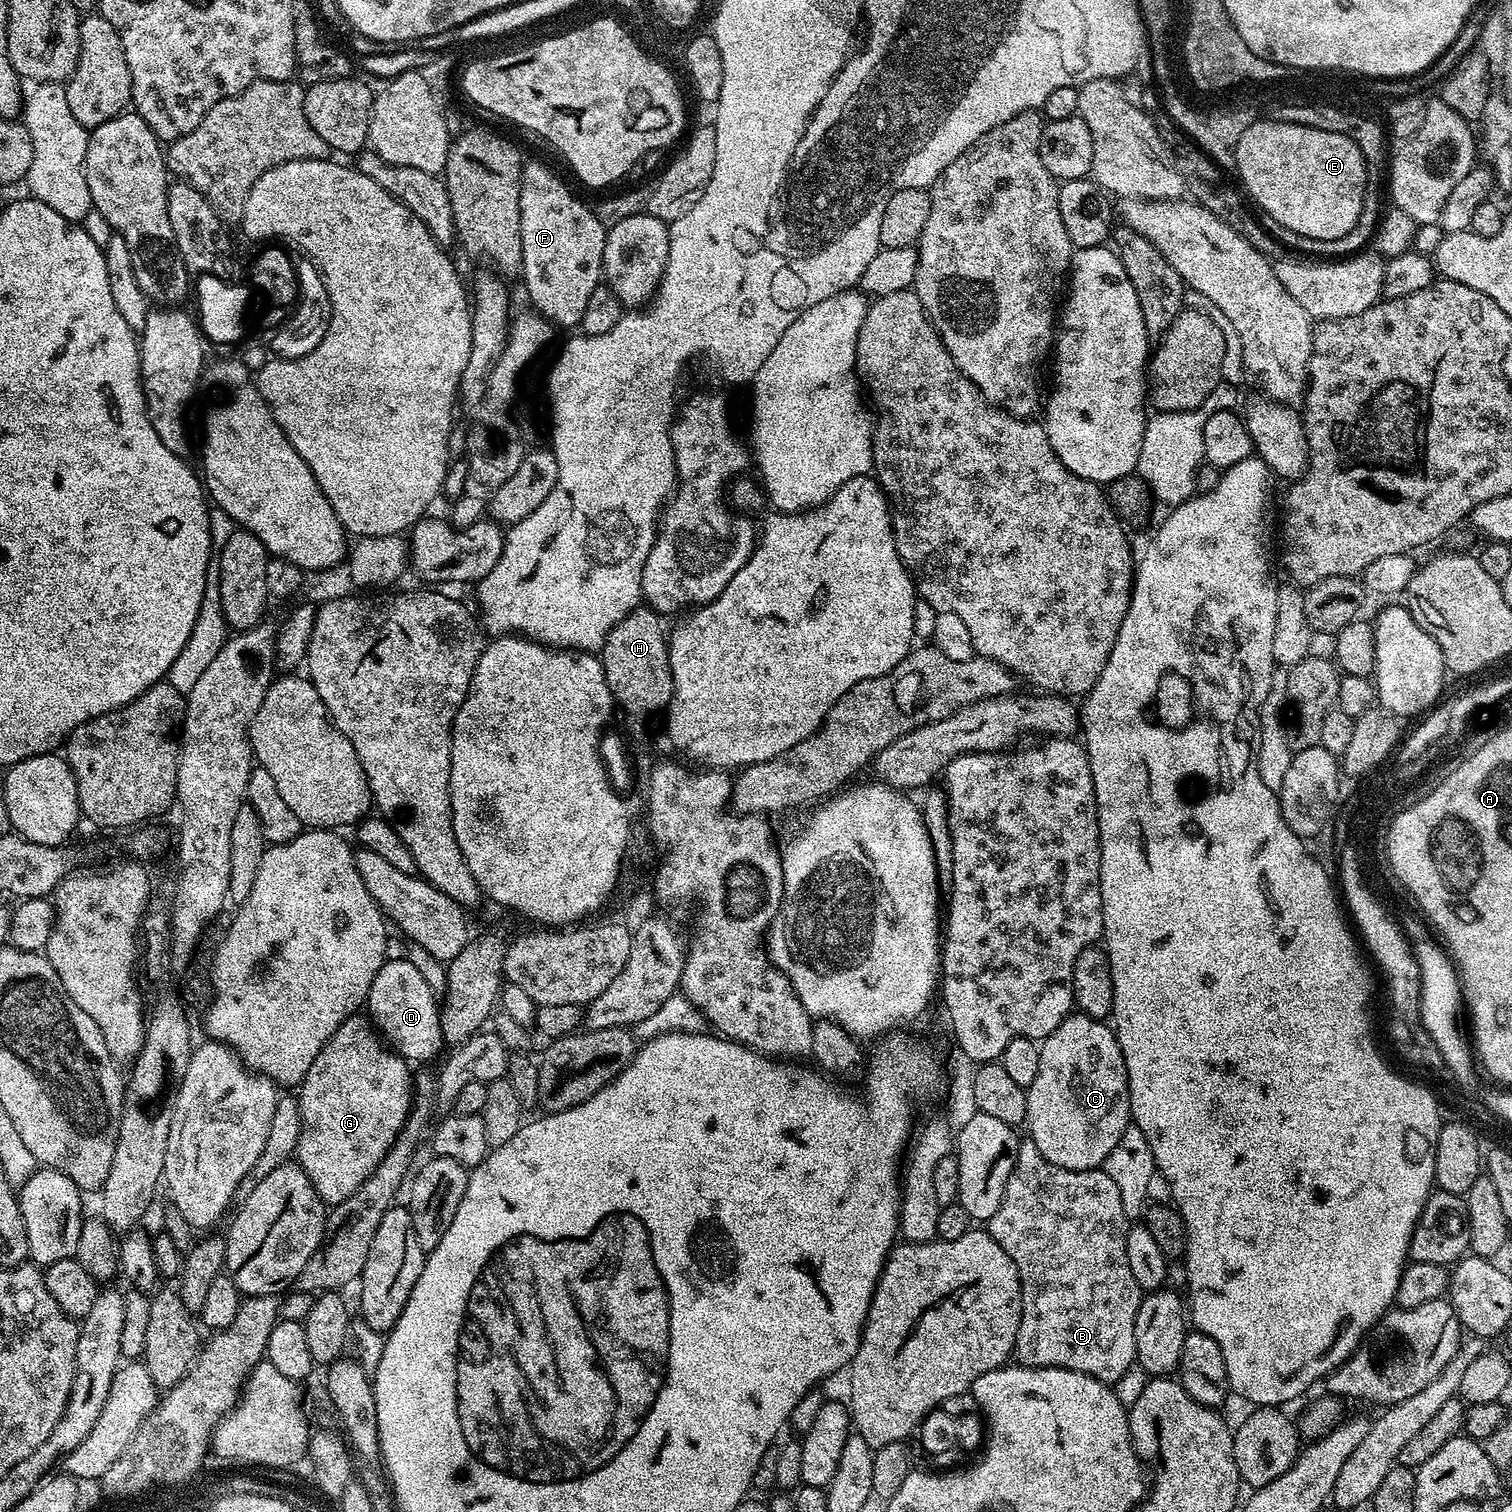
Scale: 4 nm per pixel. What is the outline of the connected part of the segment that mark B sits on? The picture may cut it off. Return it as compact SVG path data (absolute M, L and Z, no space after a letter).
M1027 1138L1021 1139L1018 1146L1018 1158L1014 1162L1014 1170L1010 1170L1010 1182L1006 1182L1006 1190L998 1210L986 1221L986 1231L1010 1254L1014 1266L1018 1266L1018 1278L1022 1286L1022 1322L1018 1326L1018 1338L1014 1349L1014 1360L1017 1365L1026 1368L1065 1368L1093 1376L1109 1386L1115 1385L1126 1370L1136 1363L1136 1347L1134 1346L1134 1318L1138 1314L1138 1306L1142 1299L1142 1289L1134 1282L1134 1273L1130 1271L1130 1262L1126 1259L1126 1234L1130 1220L1124 1216L1121 1195L1113 1179L1103 1170L1091 1172L1071 1172L1065 1168L1054 1166L1038 1154L1038 1146Z

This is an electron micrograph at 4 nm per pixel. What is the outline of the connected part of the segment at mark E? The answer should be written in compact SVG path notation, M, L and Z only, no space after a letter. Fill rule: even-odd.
M1271 118L1253 119L1238 138L1234 172L1240 175L1245 188L1243 191L1251 203L1253 200L1274 223L1281 224L1296 236L1304 236L1305 241L1342 238L1342 234L1350 234L1350 230L1354 230L1362 214L1364 192L1367 190L1367 166L1362 150L1348 134L1334 134L1330 130Z

